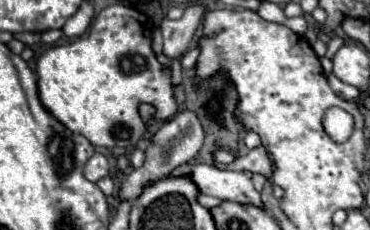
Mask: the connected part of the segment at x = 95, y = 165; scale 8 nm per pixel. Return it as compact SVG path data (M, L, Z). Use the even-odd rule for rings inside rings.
M94 154L86 166L84 166L84 176L90 180L90 182L98 182L102 178L108 176L108 160L104 154Z

